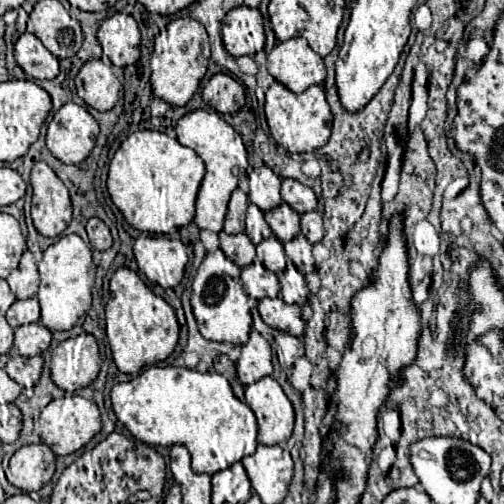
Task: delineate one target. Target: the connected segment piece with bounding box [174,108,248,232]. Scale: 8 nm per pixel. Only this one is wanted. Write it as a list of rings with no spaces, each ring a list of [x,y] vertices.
[[[204,108],[184,114],[176,122],[174,132],[176,132],[178,142],[182,146],[192,148],[206,164],[206,176],[204,176],[204,180],[200,184],[200,190],[198,190],[194,222],[196,222],[198,228],[220,232],[222,224],[224,224],[230,194],[238,186],[238,178],[244,176],[246,168],[248,168],[248,158],[246,158],[246,148],[242,144],[242,138],[228,122],[224,122],[218,116],[218,112],[204,110]]]

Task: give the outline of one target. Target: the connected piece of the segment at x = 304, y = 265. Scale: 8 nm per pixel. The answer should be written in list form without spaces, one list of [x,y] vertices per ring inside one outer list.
[[[298,234],[290,242],[284,242],[284,250],[288,258],[294,262],[294,266],[300,272],[312,272],[314,270],[314,256],[312,256],[312,244],[304,234]]]

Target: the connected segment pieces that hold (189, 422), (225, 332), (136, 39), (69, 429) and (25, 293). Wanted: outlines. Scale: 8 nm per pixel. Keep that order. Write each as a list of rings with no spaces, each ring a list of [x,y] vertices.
[[[148,366],[140,376],[136,376],[130,382],[116,384],[112,388],[112,408],[118,416],[118,420],[132,432],[134,438],[142,440],[144,444],[150,446],[174,446],[174,444],[184,444],[190,454],[192,454],[192,470],[194,472],[206,472],[206,474],[216,474],[234,462],[242,460],[244,456],[254,454],[258,442],[258,424],[256,416],[250,410],[248,404],[240,402],[228,384],[228,380],[222,374],[216,372],[196,372],[188,368],[158,368],[158,366]]]
[[[220,248],[204,256],[194,276],[192,310],[198,322],[200,334],[204,338],[210,338],[214,342],[226,342],[226,344],[246,344],[252,328],[248,296],[240,284],[240,268],[234,262],[230,262]]]
[[[116,12],[98,28],[98,42],[114,66],[134,64],[140,56],[140,28],[132,16]]]
[[[64,396],[52,400],[40,414],[40,438],[56,456],[68,456],[84,448],[100,432],[100,410],[92,400],[82,396]]]
[[[26,250],[22,254],[22,260],[20,260],[18,268],[12,270],[6,280],[8,280],[8,286],[10,286],[12,294],[18,300],[26,300],[26,298],[36,296],[36,292],[38,292],[38,280],[40,278],[38,278],[38,268],[36,268],[34,254]]]

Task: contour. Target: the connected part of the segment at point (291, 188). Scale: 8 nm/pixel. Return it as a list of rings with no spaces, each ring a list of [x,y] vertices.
[[[284,178],[282,180],[282,200],[294,208],[298,214],[310,212],[316,208],[316,194],[312,188],[304,186],[302,182],[294,178]]]

